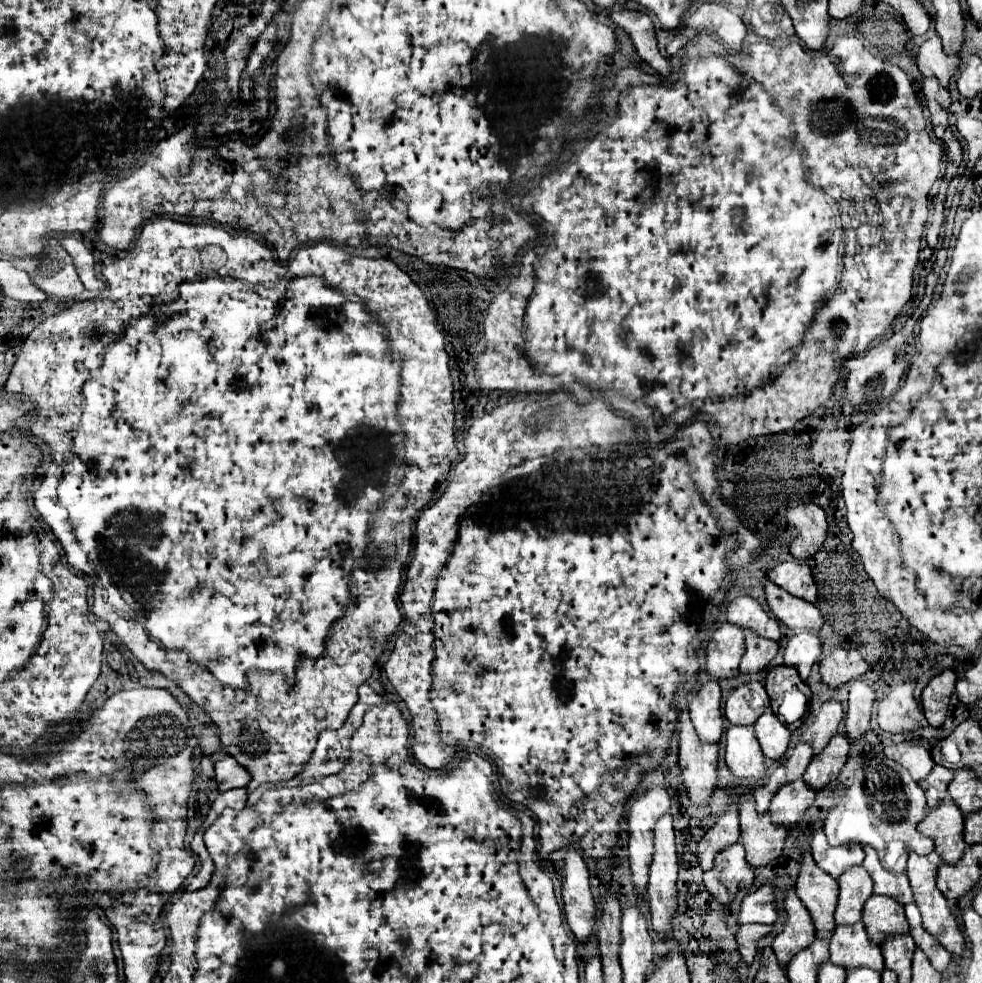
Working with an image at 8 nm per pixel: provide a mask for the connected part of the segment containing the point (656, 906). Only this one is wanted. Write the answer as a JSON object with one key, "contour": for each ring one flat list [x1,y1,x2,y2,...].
{"contour":[[667,813,665,817,661,817,657,821,655,827,655,855,653,855,653,863,651,863,651,873,649,873,649,907,651,907,651,923,655,933,665,939,671,935,671,919,677,911,677,851,675,851,675,835,673,835,673,825,671,825,671,815]]}

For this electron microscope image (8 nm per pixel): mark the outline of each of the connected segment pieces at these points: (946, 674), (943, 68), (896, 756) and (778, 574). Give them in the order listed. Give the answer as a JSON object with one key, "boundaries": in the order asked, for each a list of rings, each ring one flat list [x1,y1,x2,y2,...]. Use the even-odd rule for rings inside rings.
{"boundaries":[[[943,671,941,675,933,677,929,681,929,685,923,689,921,705,923,705,923,713,925,713,931,727,943,725,949,699,955,691,955,681,957,681,957,677,953,671]],[[937,35,927,39,921,45,919,55,917,55,917,65,919,65,919,71,923,73,923,77,937,77,941,87,949,85,949,79,955,75,959,63,961,63,961,59,957,55,947,55,943,51,941,39]],[[899,743,899,745,889,745,885,747,885,755,899,765,903,765,915,781,923,781,931,769,933,769,933,759,929,749,921,745,911,745,911,743]],[[791,561,791,563,779,563,771,573,769,581,785,589,787,593,805,599,809,603,817,601,817,587,811,575,811,569,805,561]]]}

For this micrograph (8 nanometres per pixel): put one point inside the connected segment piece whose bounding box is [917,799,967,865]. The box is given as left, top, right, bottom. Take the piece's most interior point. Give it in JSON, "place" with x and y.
{"place":[944,825]}

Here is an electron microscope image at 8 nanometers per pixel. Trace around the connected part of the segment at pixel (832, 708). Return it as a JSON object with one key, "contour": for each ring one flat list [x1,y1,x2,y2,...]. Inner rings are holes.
{"contour":[[835,701,823,703,815,721,801,733,801,741,813,745,815,755,821,753,821,749,825,749,829,739,837,733,841,719,843,719,843,709,839,703]]}

